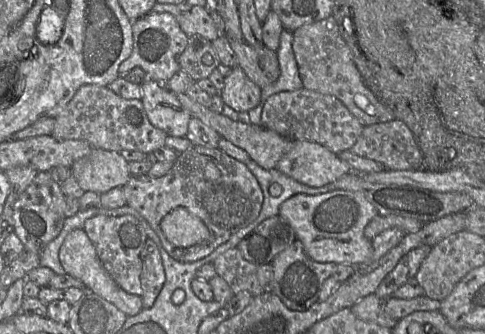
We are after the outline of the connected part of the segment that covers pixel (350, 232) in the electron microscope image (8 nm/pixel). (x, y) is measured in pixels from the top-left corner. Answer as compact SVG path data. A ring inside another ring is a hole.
M335 190L322 195L297 194L282 203L279 216L294 229L309 258L320 263L360 266L373 254L372 241L364 236L366 225L377 216L377 210L358 192Z

